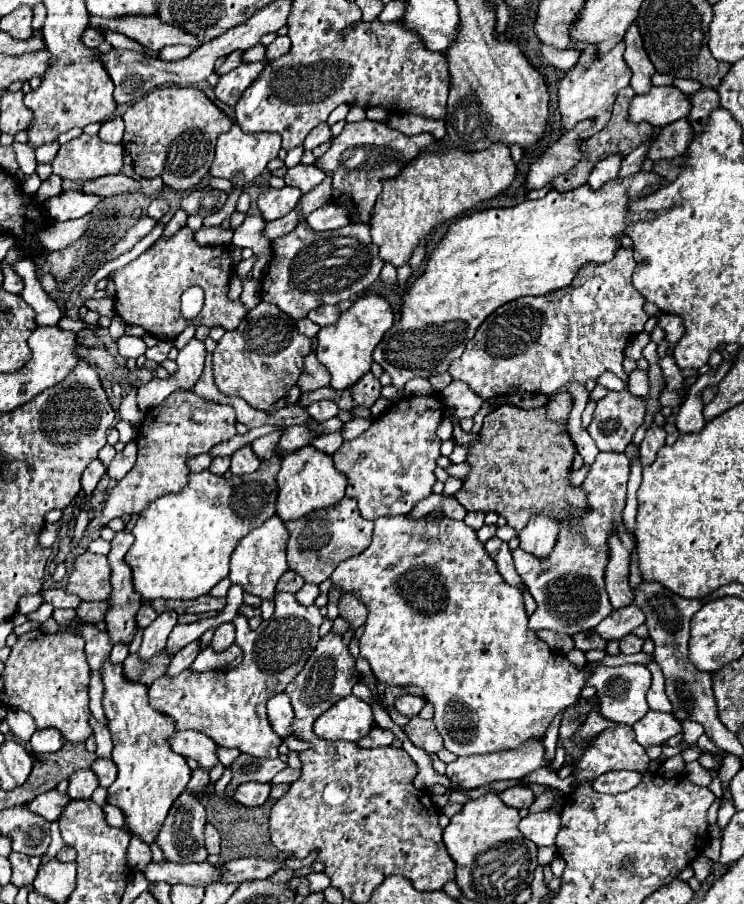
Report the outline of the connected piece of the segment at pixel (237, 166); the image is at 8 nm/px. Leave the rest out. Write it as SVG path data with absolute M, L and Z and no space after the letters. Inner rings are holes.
M234 123L234 127L228 133L222 133L218 137L216 157L214 157L214 163L210 167L210 175L212 177L224 177L224 179L228 179L234 185L234 189L230 191L226 205L216 215L210 215L208 219L204 219L204 227L218 227L224 219L228 219L236 211L236 201L238 201L244 185L248 185L250 181L254 181L266 169L268 161L278 157L278 151L280 151L280 135L278 133L248 135L248 133L244 133L240 129L238 123Z

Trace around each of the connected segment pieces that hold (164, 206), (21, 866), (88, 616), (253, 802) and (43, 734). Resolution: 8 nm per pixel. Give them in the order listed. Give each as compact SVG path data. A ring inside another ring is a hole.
M154 199L154 201L150 203L150 207L148 207L148 215L150 215L152 219L156 219L156 221L160 221L166 213L168 213L168 203L166 203L164 199Z
M10 853L8 859L12 863L12 883L16 887L30 887L40 867L40 857L30 857L24 853Z
M82 601L76 609L76 613L80 615L82 621L86 623L100 623L104 621L104 613L108 613L108 601L100 601L100 603L88 603L88 601Z
M244 783L236 789L236 801L246 807L258 807L268 801L270 783Z
M44 729L32 735L30 745L32 745L32 753L54 753L64 745L64 737L56 729Z

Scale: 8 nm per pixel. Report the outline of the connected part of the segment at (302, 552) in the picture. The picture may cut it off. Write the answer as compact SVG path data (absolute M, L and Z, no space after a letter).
M344 497L336 507L318 509L302 519L288 521L286 527L290 531L288 549L286 549L288 567L294 573L298 573L300 577L304 577L306 583L320 585L322 581L326 581L332 575L332 571L336 569L336 565L340 561L346 561L354 555L362 553L370 545L374 523L360 517L356 501Z

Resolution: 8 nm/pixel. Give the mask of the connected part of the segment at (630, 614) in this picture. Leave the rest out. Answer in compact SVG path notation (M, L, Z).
M630 605L624 609L614 609L598 627L596 633L604 639L604 641L612 641L612 639L622 639L624 635L628 635L630 631L634 631L638 625L644 623L644 613L640 611L640 607Z

